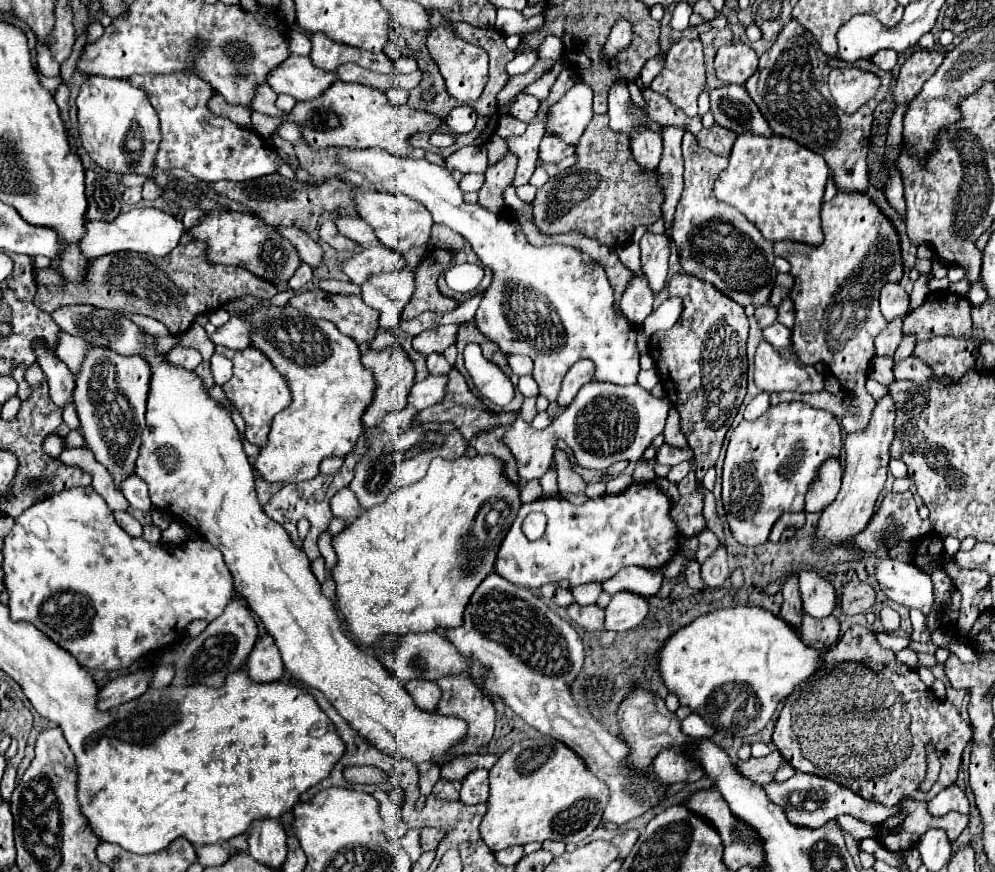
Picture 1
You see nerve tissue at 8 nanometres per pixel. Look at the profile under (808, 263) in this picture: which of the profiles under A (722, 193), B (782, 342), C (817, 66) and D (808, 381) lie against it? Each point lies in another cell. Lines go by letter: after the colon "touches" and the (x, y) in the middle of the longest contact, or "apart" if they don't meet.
A: touches (808, 244)
B: touches (790, 339)
C: touches (852, 192)
D: touches (800, 360)

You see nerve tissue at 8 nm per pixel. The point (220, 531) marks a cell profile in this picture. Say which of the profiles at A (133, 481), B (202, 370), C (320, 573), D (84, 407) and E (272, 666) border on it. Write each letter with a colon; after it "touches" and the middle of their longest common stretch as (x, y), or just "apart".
A: touches (146, 485)
B: touches (200, 379)
C: touches (313, 573)
D: touches (145, 409)
E: touches (278, 651)

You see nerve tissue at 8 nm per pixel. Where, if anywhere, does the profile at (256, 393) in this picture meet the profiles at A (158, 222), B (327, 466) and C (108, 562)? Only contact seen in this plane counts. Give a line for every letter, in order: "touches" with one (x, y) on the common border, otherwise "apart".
A: apart
B: apart
C: apart

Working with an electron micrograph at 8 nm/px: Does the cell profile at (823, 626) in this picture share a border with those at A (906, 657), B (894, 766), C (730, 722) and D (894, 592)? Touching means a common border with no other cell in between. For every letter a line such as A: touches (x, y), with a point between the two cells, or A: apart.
A: apart
B: touches (832, 646)
C: touches (808, 644)
D: apart

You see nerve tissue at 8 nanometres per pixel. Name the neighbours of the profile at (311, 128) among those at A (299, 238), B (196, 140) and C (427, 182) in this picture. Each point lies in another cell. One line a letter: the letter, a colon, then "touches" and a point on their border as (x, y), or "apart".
A: apart
B: touches (258, 134)
C: touches (372, 148)

